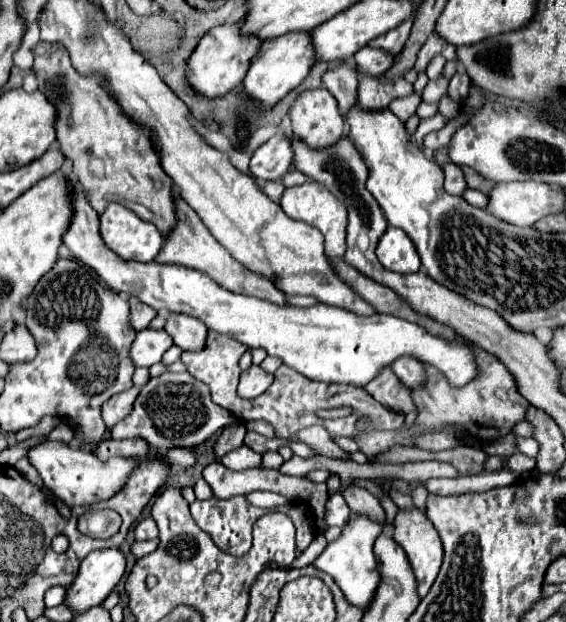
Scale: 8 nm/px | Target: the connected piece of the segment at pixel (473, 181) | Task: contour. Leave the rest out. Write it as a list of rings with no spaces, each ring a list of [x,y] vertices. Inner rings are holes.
[[[462,167],[462,173],[464,173],[466,185],[468,185],[470,189],[476,189],[476,191],[488,193],[488,191],[494,187],[494,183],[490,183],[488,179],[484,179],[482,175],[478,175],[478,173],[476,173],[474,169],[470,169],[470,167]]]

